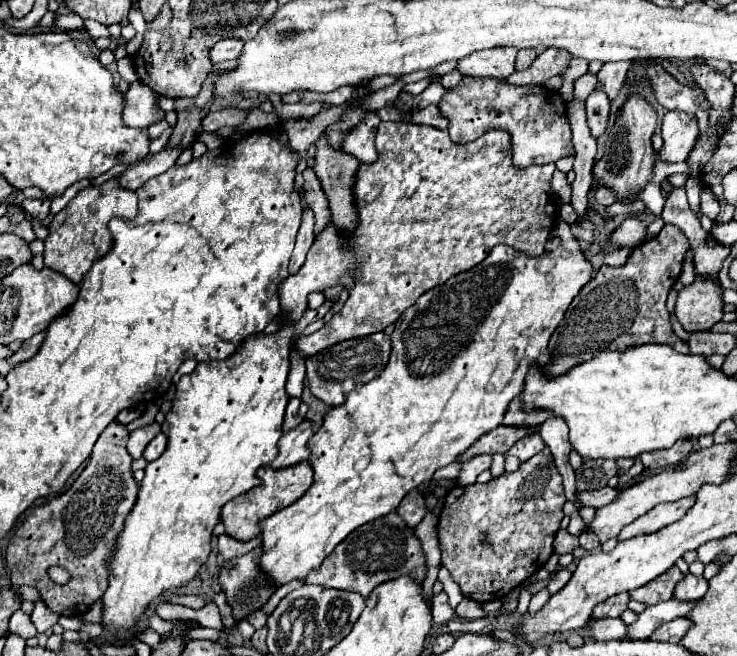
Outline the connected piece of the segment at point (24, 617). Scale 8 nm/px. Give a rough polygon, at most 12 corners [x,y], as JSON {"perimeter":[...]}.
{"perimeter":[[22,610],[10,618],[10,632],[34,638],[38,632]]}

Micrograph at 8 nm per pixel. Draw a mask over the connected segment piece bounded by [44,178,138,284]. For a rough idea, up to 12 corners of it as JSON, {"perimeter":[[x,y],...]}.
{"perimeter":[[116,178],[88,186],[50,224],[46,268],[74,284],[112,248],[110,218],[138,196]]}

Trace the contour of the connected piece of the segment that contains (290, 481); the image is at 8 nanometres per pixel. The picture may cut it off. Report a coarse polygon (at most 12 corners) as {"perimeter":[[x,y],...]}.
{"perimeter":[[308,460],[260,468],[260,484],[222,508],[226,534],[252,540],[260,520],[312,486]]}

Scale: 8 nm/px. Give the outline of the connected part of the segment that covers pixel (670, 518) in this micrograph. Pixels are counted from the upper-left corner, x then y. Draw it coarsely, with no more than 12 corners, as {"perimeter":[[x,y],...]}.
{"perimeter":[[696,496],[654,506],[618,534],[630,540],[680,520]]}

